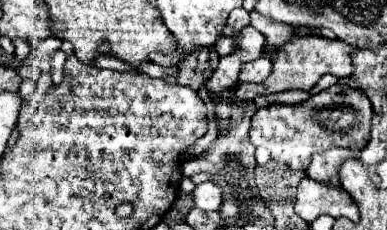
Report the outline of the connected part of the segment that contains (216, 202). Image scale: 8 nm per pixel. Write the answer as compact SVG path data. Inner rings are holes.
M211 180L196 184L196 188L192 190L194 202L198 208L202 210L218 210L222 204L222 189L218 184Z

